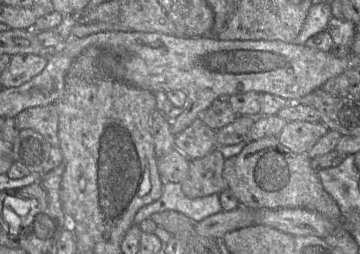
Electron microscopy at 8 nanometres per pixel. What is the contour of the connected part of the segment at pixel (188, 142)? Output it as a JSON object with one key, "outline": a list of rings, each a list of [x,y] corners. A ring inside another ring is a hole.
{"outline":[[[196,119],[176,135],[175,148],[190,160],[202,158],[216,148],[216,131]]]}

